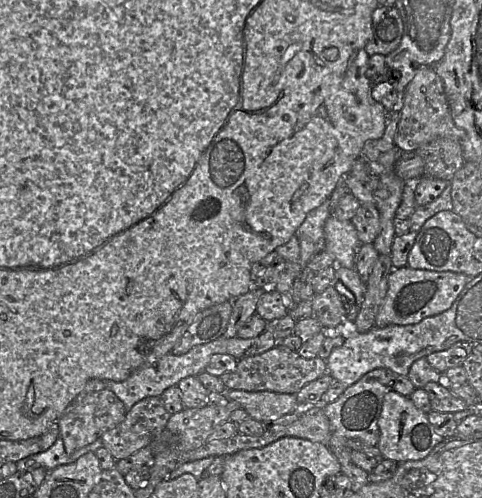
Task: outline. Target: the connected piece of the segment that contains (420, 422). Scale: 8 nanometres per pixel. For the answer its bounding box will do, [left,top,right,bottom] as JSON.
[377,390,444,463]

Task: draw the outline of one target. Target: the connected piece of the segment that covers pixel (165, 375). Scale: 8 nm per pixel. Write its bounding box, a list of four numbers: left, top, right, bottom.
[103,336,257,410]

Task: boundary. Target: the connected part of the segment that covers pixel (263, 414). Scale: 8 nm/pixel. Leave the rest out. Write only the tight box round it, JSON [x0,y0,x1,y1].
[226,390,301,422]

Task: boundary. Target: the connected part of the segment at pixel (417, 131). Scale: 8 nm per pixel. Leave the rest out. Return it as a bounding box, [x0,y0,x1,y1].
[395,67,465,152]

